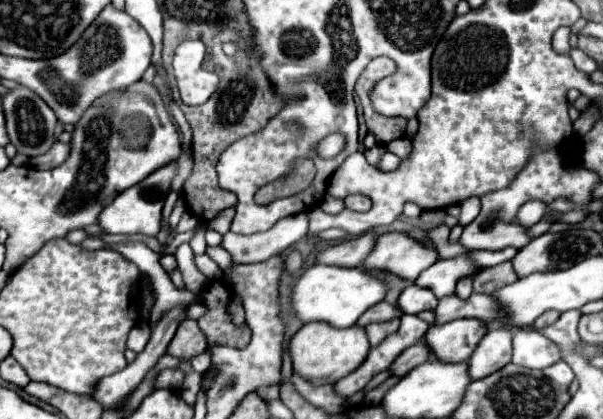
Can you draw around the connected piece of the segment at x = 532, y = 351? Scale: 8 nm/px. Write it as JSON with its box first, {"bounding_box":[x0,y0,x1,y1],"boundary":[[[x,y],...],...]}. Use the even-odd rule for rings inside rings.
{"bounding_box":[513,330,561,370],"boundary":[[[517,330],[513,336],[513,364],[543,370],[561,360],[559,348],[535,330]]]}

